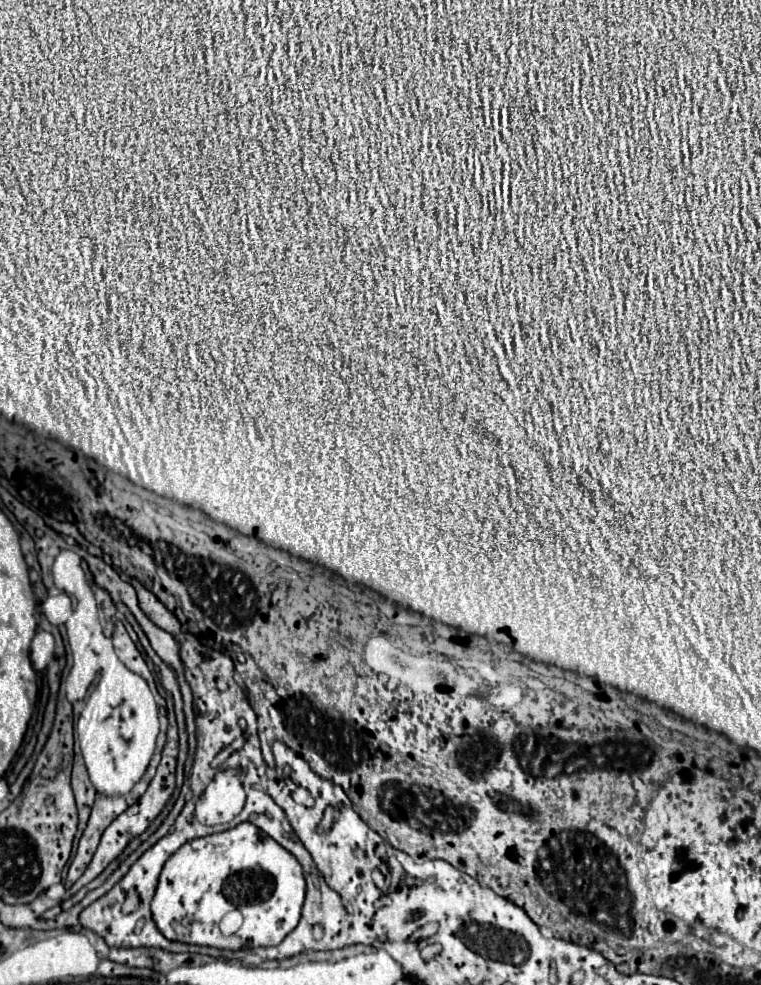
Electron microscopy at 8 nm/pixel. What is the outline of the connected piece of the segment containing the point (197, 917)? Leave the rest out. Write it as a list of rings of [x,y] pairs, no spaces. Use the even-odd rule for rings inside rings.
[[[240,822],[230,830],[186,842],[170,856],[152,900],[152,916],[160,932],[176,942],[222,950],[276,946],[296,928],[304,892],[300,862],[254,824]],[[230,910],[240,910],[244,924],[234,936],[224,936],[218,924]]]

